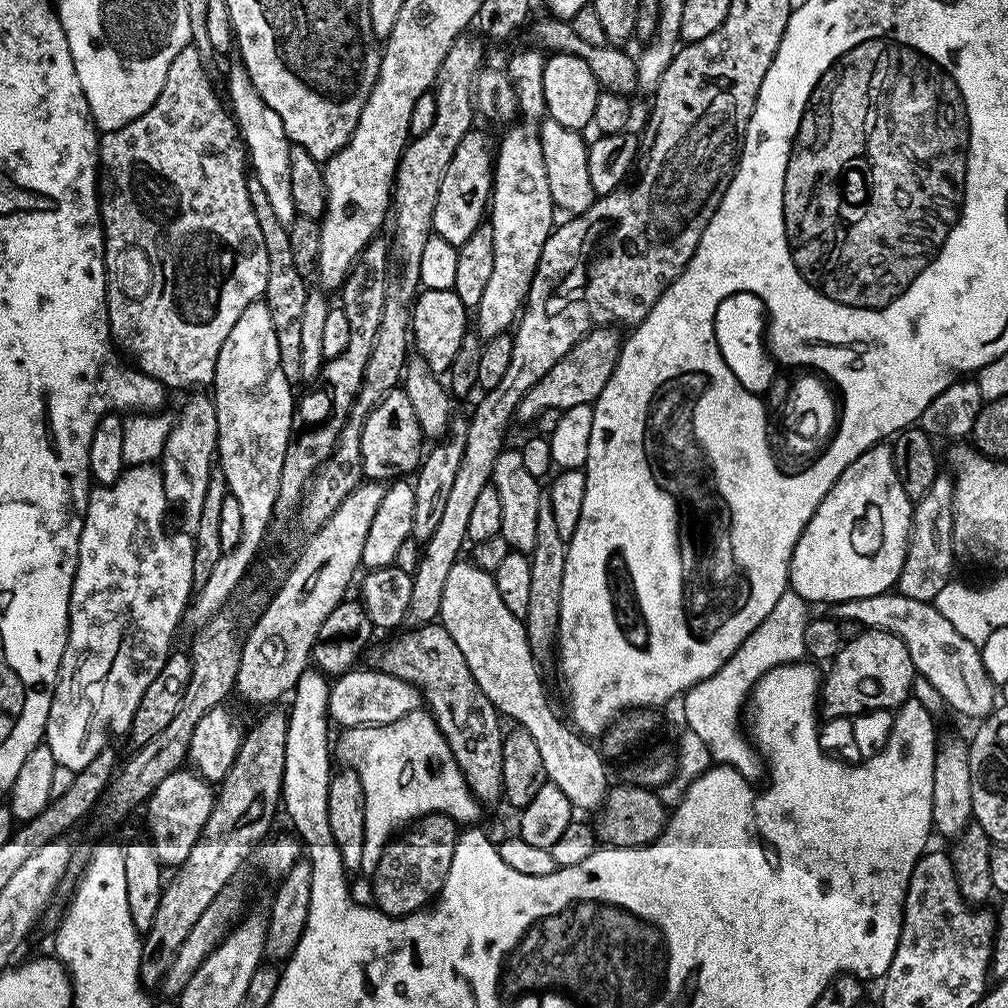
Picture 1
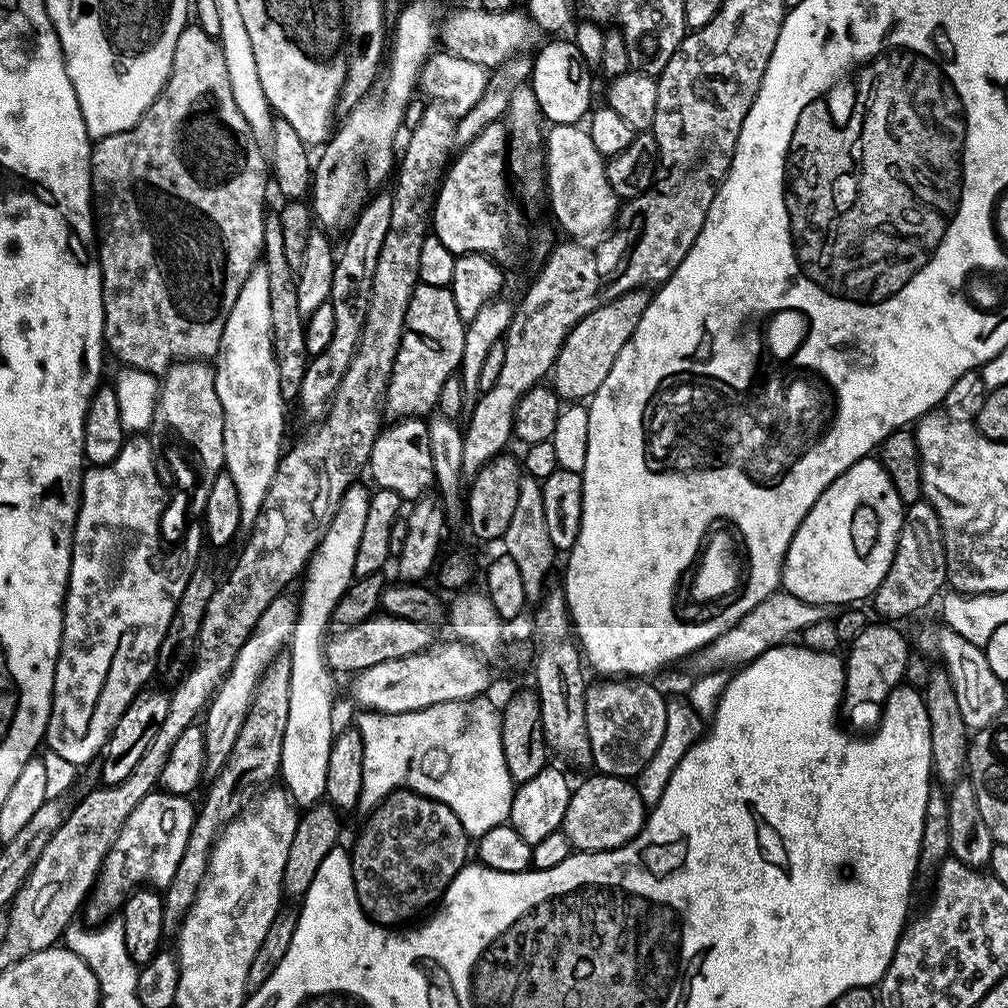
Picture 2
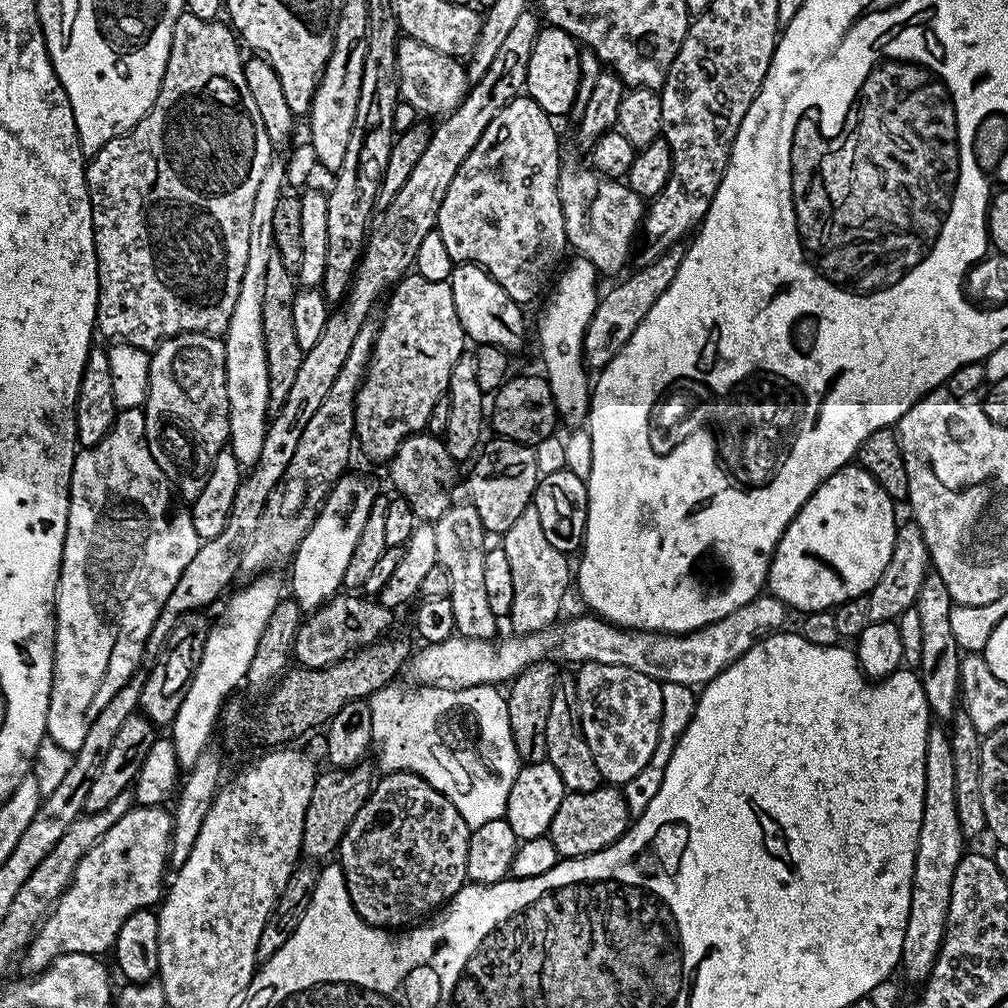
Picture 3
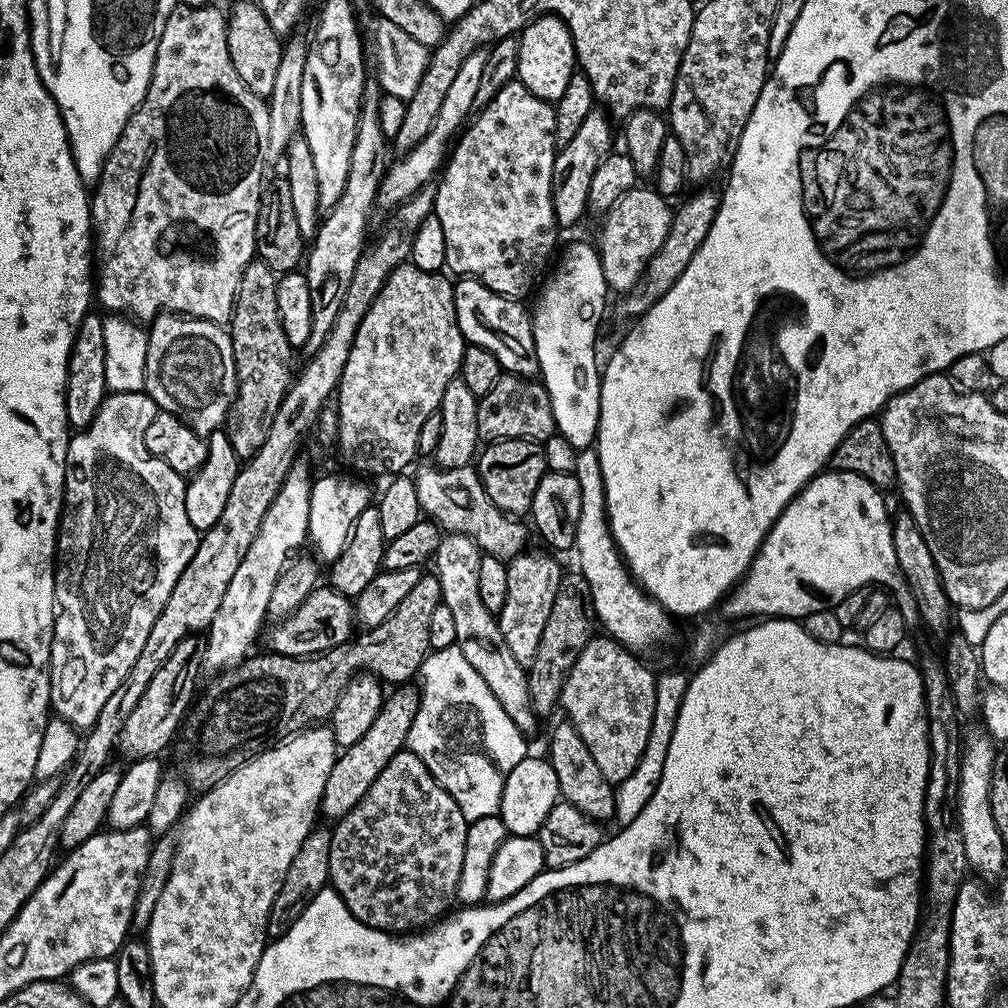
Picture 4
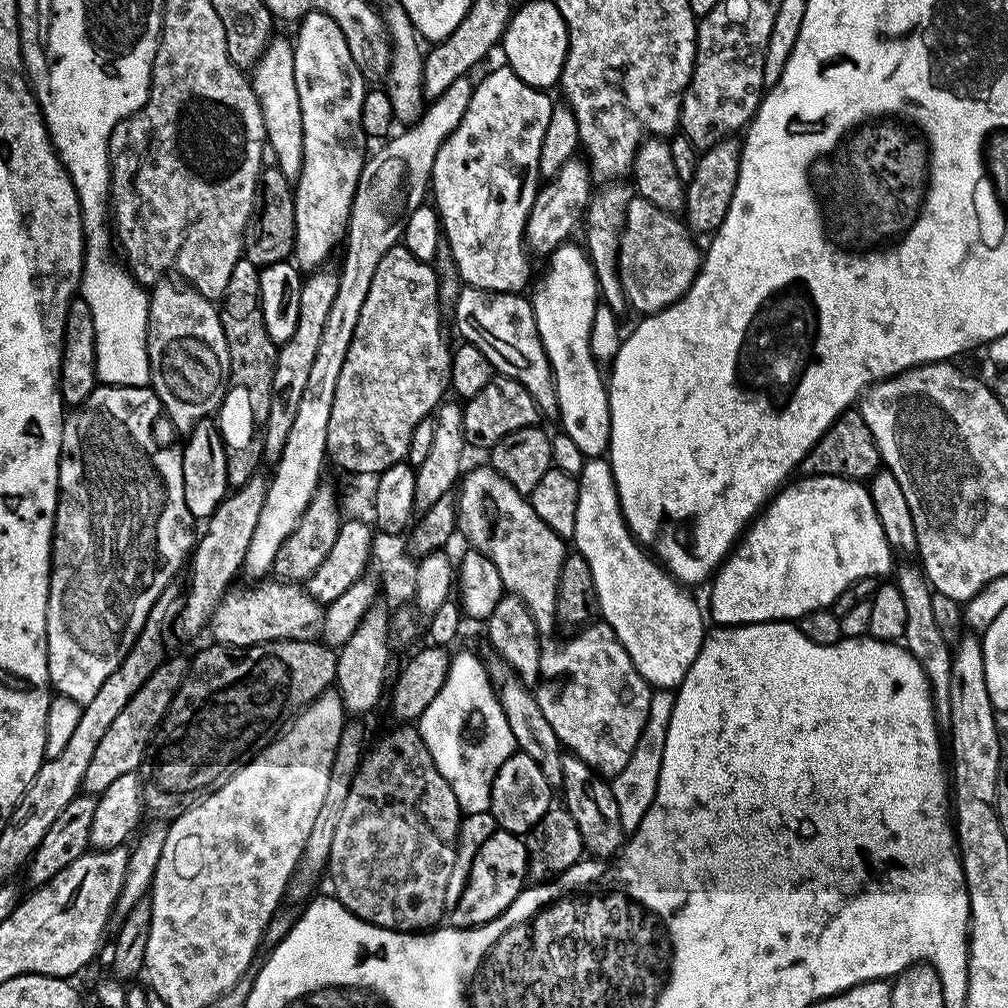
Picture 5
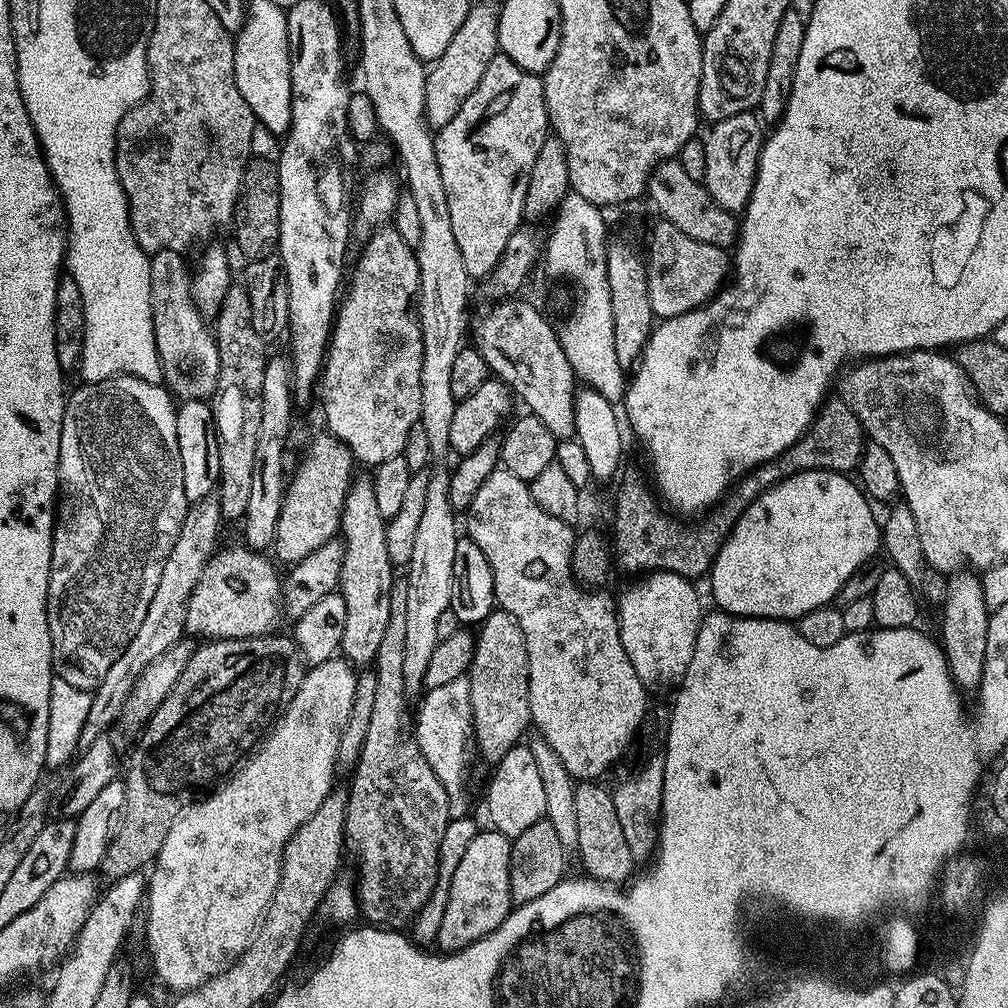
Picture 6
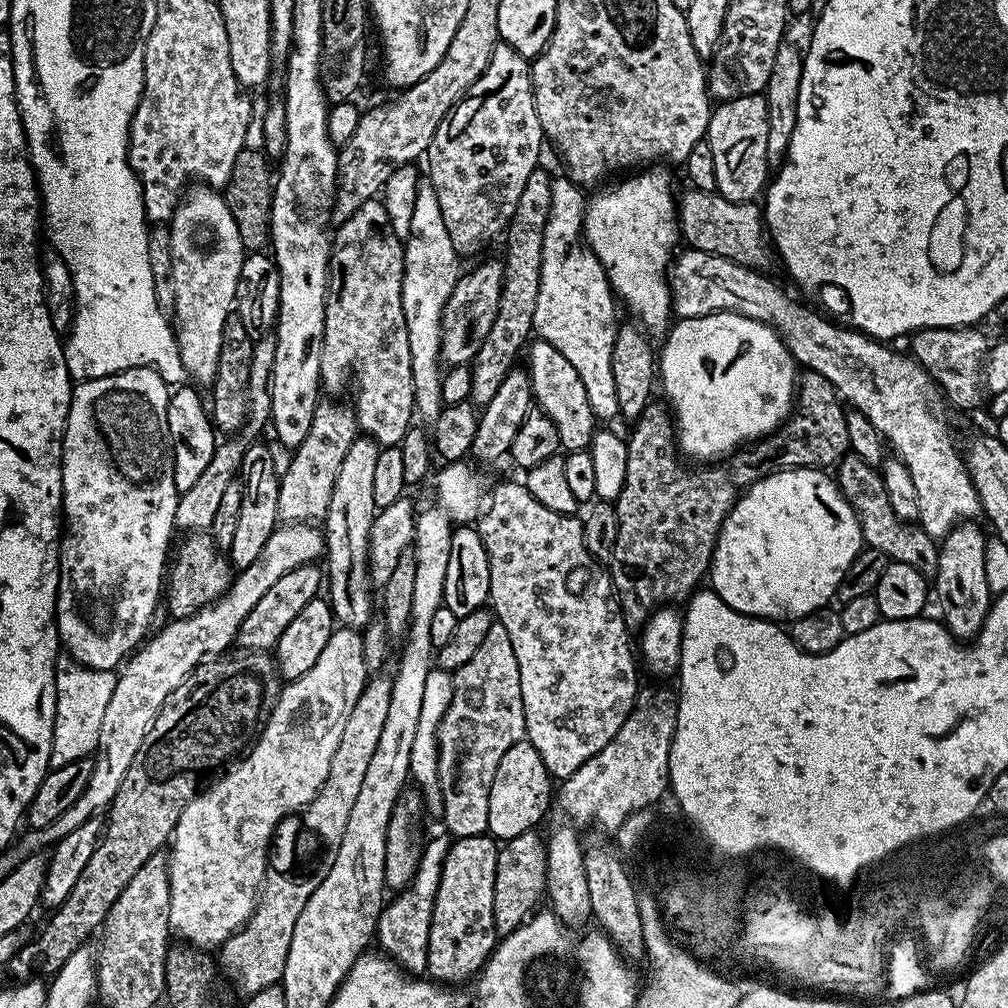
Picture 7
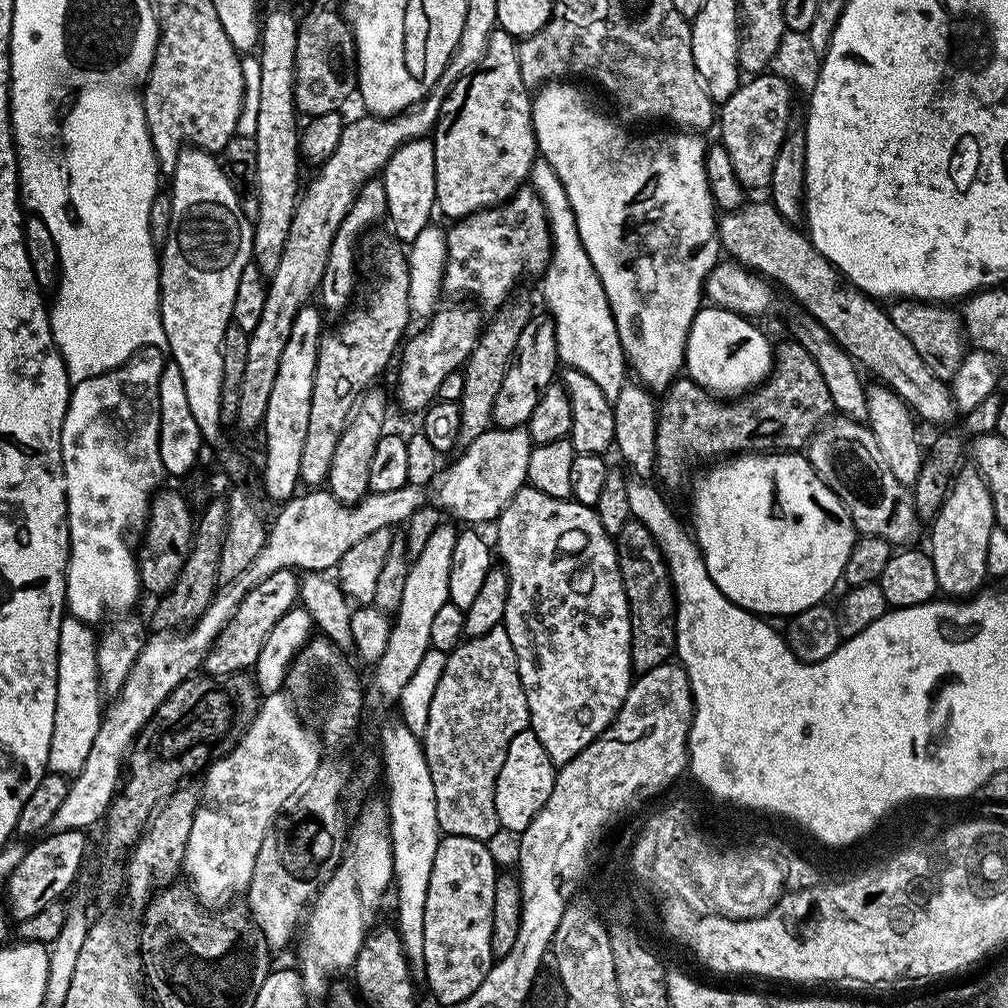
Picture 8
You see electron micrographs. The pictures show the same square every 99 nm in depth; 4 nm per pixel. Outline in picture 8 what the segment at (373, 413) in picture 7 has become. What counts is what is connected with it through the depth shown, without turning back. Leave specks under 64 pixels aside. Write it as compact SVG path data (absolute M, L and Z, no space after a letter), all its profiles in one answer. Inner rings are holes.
M383 179L367 180L362 190L358 190L346 218L342 218L342 226L338 226L338 234L334 234L334 246L330 246L330 258L326 258L326 270L322 274L322 282L318 289L318 300L321 300L319 303L325 313L340 311L343 313L353 303L352 295L356 292L356 247L360 242L362 244L362 237L369 231L367 228L371 224L385 219L387 210L386 186Z

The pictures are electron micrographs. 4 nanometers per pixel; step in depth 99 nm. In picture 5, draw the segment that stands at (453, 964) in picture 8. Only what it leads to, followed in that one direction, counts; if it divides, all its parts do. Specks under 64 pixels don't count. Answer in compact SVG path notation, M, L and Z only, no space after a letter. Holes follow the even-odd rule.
M498 830L482 842L482 850L474 854L474 866L470 866L470 874L462 894L456 904L450 908L450 924L453 928L477 928L483 924L489 924L494 918L498 918L518 898L518 894L524 891L528 874L528 846L517 833Z

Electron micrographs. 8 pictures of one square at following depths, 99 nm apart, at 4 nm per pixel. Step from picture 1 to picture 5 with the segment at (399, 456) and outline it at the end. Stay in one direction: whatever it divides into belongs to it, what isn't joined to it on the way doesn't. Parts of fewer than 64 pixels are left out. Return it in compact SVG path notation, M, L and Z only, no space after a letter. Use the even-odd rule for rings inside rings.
M491 466L470 468L463 473L458 484L456 522L459 535L464 535L475 551L486 554L486 558L498 566L505 593L522 601L526 610L530 610L536 629L541 634L548 634L558 624L556 591L558 574L566 555L565 537L554 534L554 530L534 514L531 499L514 490L514 486L510 486L510 482L506 482L506 478Z

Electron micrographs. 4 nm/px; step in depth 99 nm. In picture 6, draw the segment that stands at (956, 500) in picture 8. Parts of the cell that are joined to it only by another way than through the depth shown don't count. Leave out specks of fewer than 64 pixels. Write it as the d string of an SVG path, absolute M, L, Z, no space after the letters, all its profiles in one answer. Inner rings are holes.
M965 570L948 576L946 602L942 605L942 612L944 625L940 628L938 643L944 649L948 672L961 693L967 694L975 688L977 691L984 683L990 610L986 606L981 577L975 571Z

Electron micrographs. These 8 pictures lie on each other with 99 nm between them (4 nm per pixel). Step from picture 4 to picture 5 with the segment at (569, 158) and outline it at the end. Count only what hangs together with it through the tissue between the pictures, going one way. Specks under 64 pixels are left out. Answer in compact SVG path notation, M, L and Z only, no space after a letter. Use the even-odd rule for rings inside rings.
M574 158L558 170L558 174L547 177L536 190L534 206L530 206L528 221L524 227L524 242L527 251L533 257L547 258L559 244L569 243L572 231L584 219L584 211L588 208L588 199L594 191L594 177L585 161Z

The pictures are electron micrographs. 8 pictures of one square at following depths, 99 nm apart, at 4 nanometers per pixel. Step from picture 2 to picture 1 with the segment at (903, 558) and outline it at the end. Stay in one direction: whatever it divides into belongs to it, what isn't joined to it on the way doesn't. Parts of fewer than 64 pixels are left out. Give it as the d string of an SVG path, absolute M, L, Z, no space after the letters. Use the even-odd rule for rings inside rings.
M944 472L937 473L934 485L923 495L923 498L915 501L912 510L912 530L908 537L907 556L903 562L903 568L900 571L896 583L897 591L901 592L904 597L917 599L933 603L939 591L948 583L951 583L952 570L956 555L953 550L953 494L955 492L955 479Z

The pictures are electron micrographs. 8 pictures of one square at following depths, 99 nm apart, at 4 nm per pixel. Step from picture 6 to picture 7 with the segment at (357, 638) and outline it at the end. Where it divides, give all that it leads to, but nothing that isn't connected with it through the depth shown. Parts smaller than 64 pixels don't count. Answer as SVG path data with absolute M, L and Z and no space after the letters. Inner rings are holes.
M367 434L357 435L350 446L342 466L338 469L338 482L334 482L328 515L322 521L326 545L326 596L332 605L337 625L363 630L374 615L372 591L374 585L368 570L368 543L370 530L378 511L374 502L374 473L381 445Z

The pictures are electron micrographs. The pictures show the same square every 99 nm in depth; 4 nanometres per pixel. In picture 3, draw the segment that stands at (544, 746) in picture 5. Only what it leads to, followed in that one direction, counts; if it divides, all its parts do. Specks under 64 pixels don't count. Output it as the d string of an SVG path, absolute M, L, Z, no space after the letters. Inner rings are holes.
M467 499L449 503L448 509L434 522L436 525L438 558L437 564L450 574L450 590L447 597L450 606L454 606L454 622L457 633L470 640L495 641L498 618L490 610L484 584L484 564L486 562L486 533L478 510ZM496 636L496 637L495 637Z

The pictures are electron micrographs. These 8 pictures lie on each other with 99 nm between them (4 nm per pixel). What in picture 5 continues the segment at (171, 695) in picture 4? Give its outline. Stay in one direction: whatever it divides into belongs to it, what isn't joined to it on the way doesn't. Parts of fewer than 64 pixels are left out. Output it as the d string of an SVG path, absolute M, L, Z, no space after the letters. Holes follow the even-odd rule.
M170 656L156 668L154 674L143 683L130 702L122 708L118 717L114 718L105 736L98 742L94 755L86 765L86 778L82 785L88 794L100 795L107 786L124 774L136 772L142 765L149 745L164 720L177 690L188 675L189 659L185 656Z

